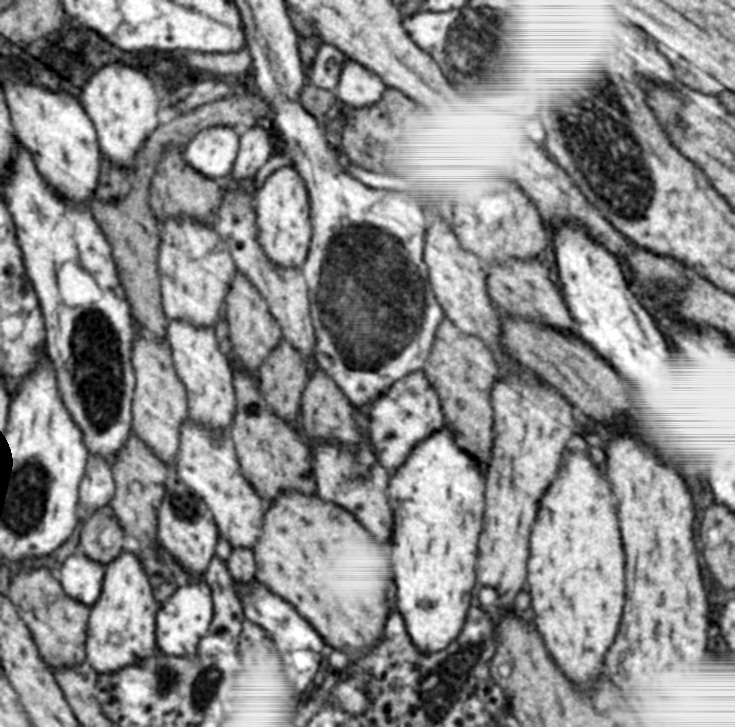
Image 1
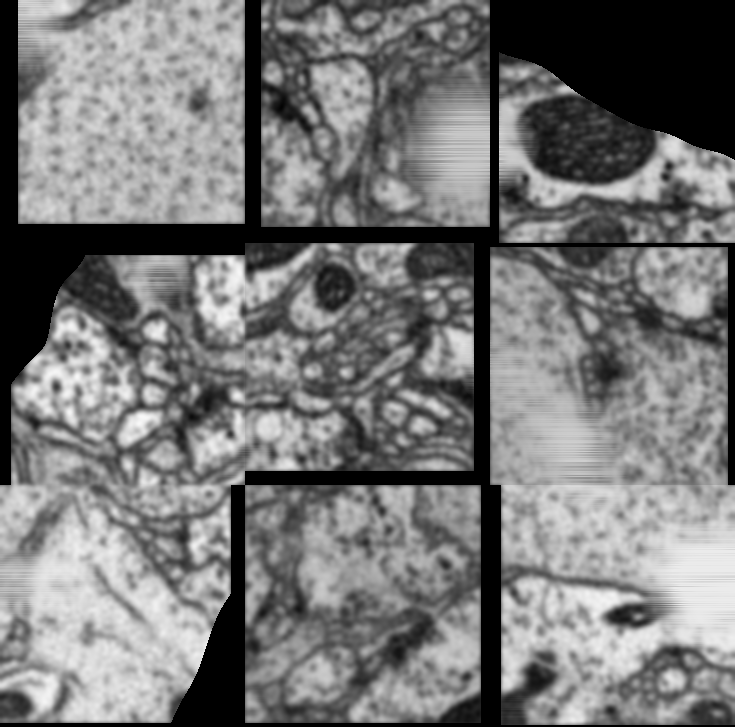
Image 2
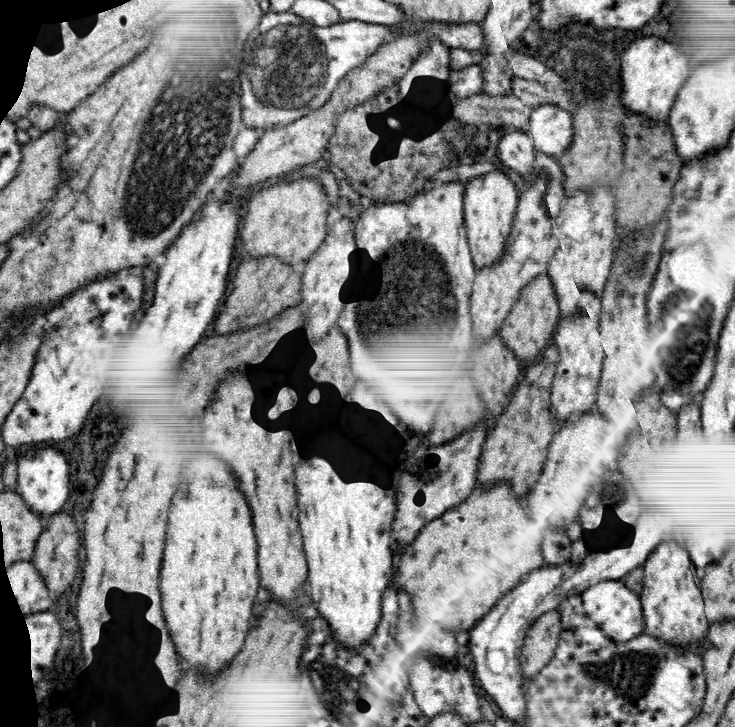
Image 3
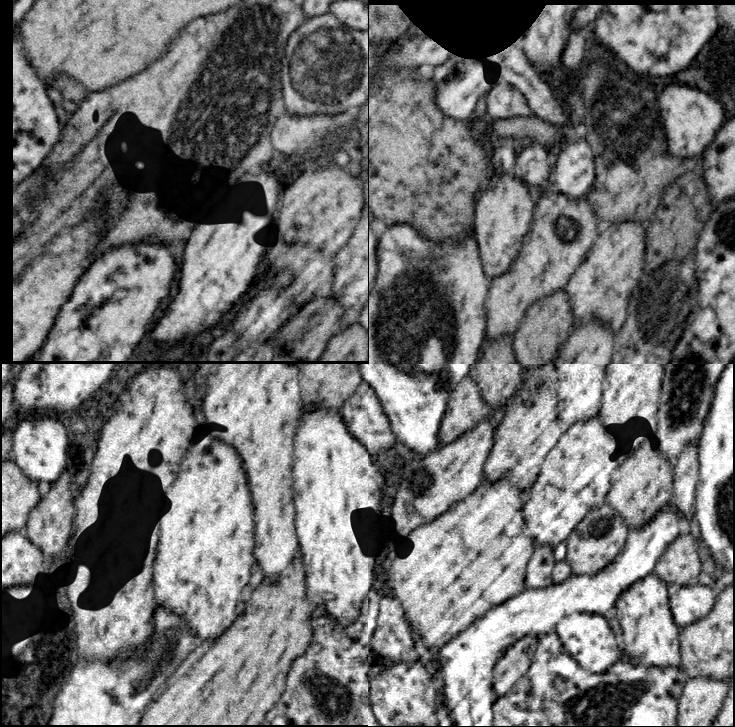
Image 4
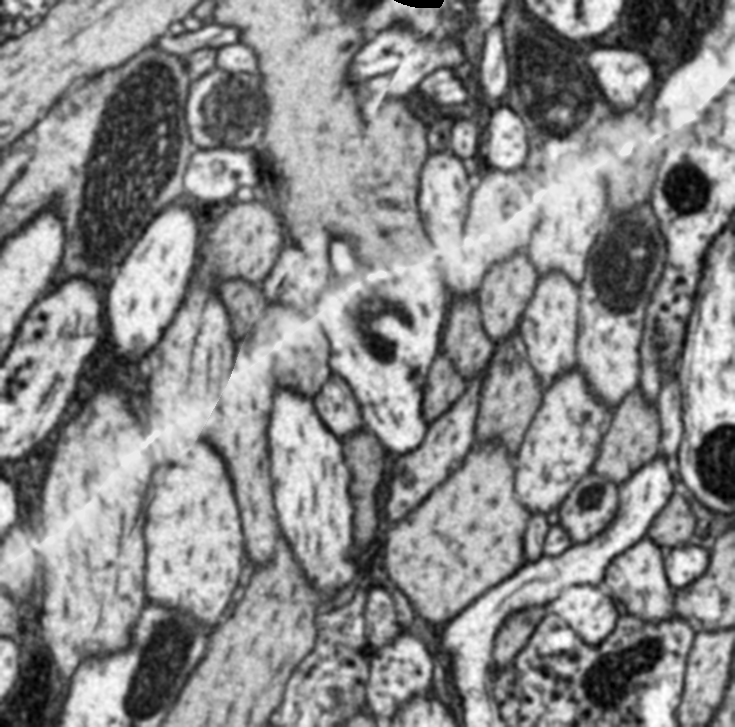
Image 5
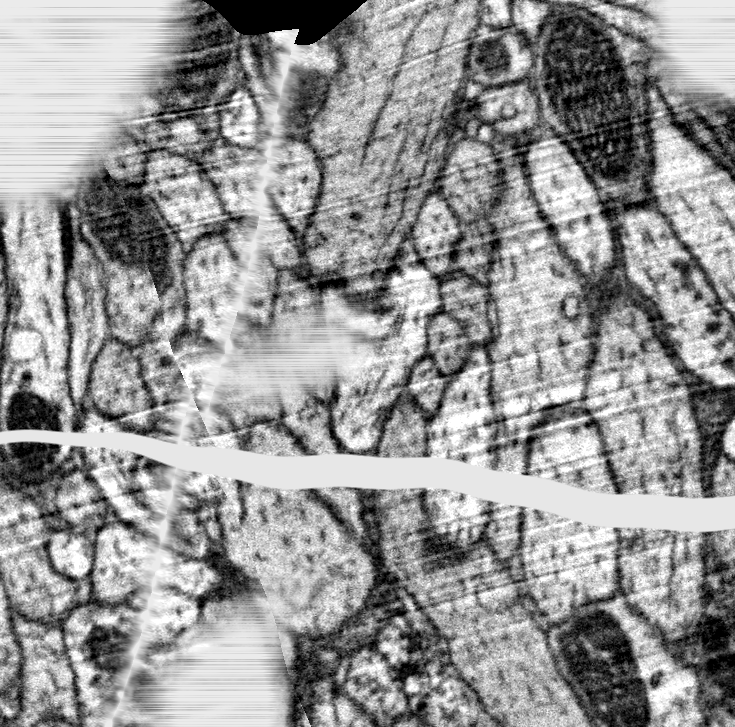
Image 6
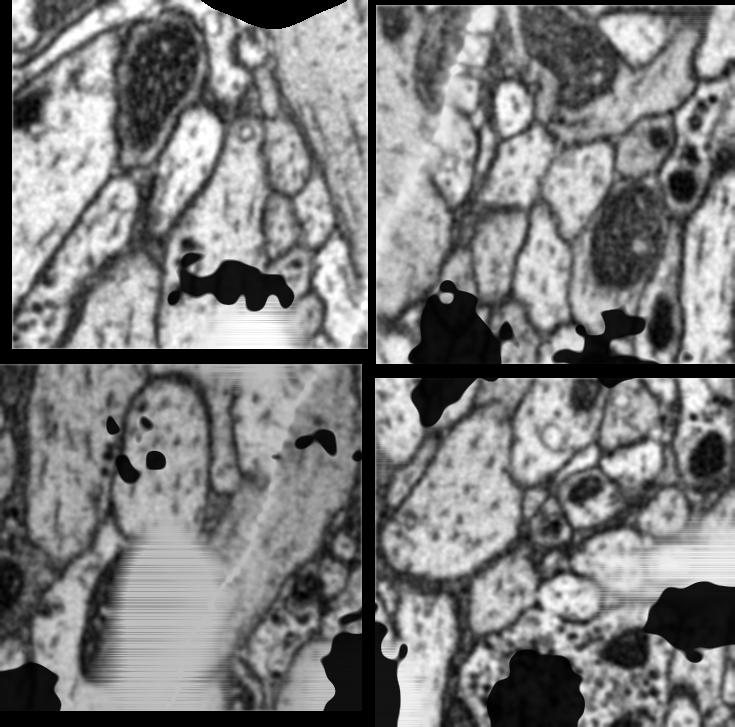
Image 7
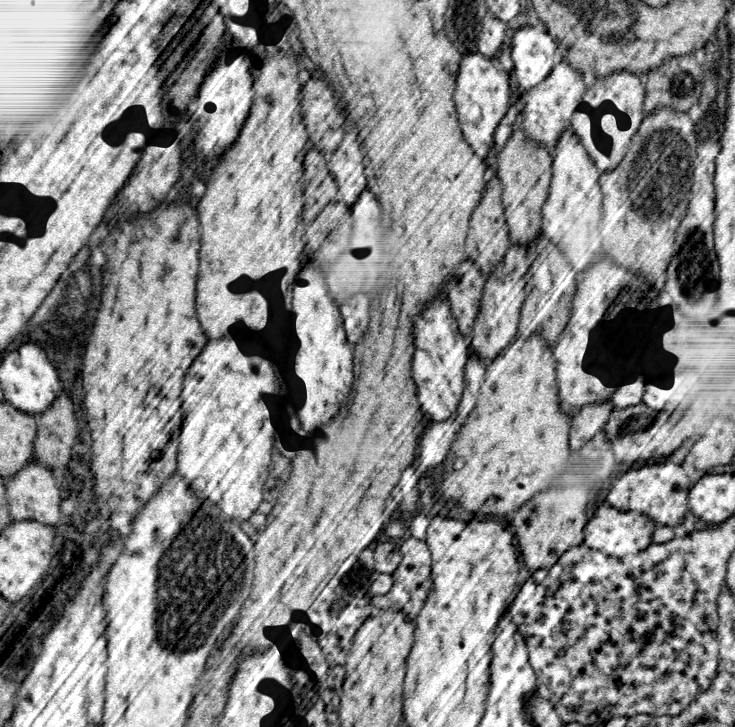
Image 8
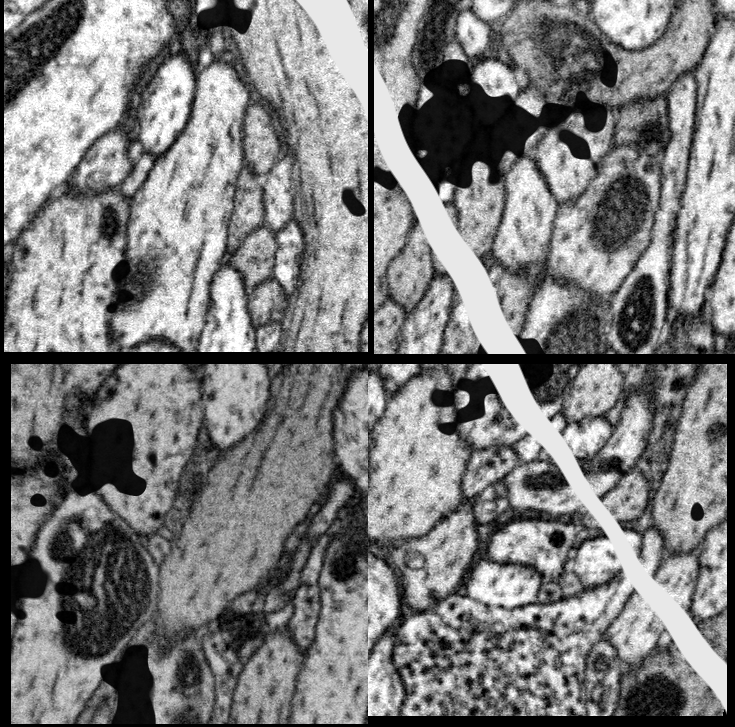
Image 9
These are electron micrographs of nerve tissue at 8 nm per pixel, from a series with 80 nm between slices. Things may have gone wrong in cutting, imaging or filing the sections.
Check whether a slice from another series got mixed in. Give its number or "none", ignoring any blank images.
2

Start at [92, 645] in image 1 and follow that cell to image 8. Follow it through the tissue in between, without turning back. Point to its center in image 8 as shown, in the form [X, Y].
[662, 491]

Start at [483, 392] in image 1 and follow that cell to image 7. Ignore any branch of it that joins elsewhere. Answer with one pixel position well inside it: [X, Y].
[305, 320]

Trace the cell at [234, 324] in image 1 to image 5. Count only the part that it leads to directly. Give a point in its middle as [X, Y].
[508, 288]

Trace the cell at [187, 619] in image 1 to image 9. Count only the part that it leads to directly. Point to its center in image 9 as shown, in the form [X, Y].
[511, 586]

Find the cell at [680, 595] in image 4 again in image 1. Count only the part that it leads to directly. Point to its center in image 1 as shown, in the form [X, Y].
[81, 577]

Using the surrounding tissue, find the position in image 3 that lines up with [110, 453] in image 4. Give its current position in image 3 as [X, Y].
[110, 467]

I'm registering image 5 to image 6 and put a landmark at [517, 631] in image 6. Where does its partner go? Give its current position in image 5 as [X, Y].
[250, 614]

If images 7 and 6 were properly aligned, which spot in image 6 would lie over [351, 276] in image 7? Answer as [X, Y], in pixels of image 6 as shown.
[399, 290]

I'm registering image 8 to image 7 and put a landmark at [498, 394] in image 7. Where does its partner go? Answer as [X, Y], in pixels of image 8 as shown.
[535, 338]

